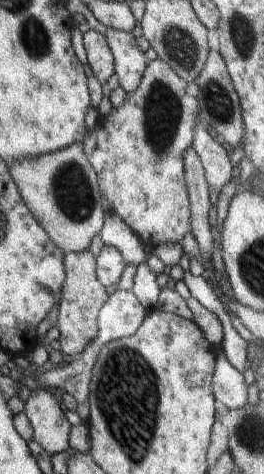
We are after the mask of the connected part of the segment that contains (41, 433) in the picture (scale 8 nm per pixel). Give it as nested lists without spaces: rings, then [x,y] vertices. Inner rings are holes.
[[[37,387],[24,397],[24,412],[33,428],[35,440],[47,453],[69,450],[69,424],[57,399],[47,388]]]

